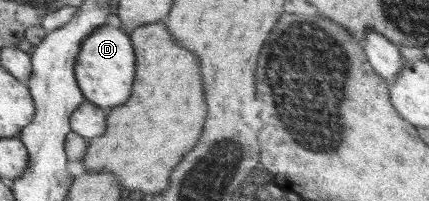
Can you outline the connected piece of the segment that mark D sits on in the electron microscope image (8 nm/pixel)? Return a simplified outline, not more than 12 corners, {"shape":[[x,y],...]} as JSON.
{"shape":[[105,23],[82,40],[74,75],[109,109],[133,90],[128,33]]}

